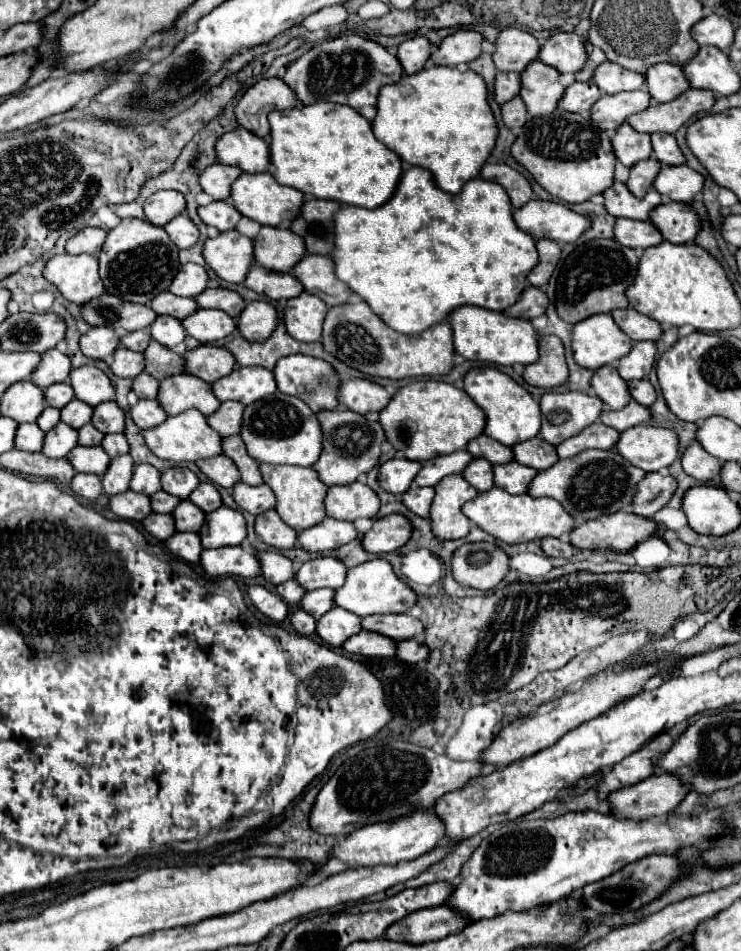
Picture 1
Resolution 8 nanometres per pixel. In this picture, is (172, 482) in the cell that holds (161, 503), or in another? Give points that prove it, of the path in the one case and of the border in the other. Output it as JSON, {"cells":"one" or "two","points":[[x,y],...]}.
{"cells":"two","points":[[162,490],[166,491],[168,494],[176,495],[178,498],[184,500]]}

